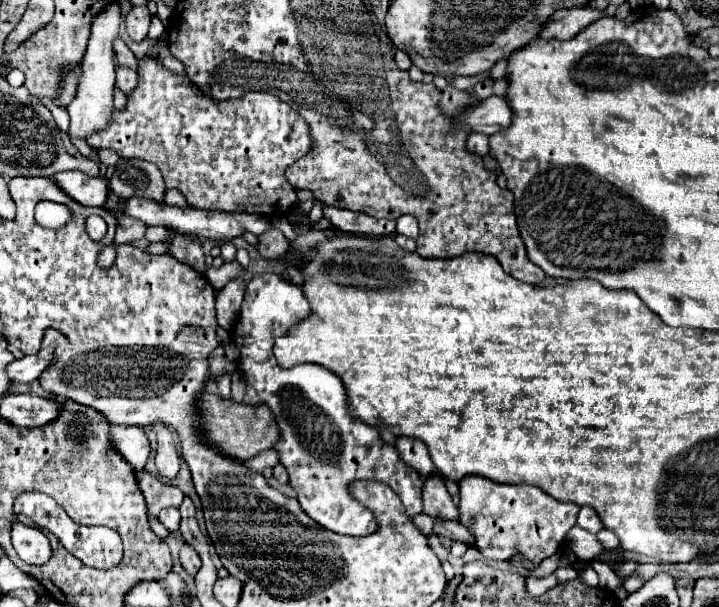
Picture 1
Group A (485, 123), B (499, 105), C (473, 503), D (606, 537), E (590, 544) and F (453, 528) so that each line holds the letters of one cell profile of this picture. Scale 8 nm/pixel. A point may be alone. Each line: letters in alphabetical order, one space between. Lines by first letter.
A B
C
D
E
F

